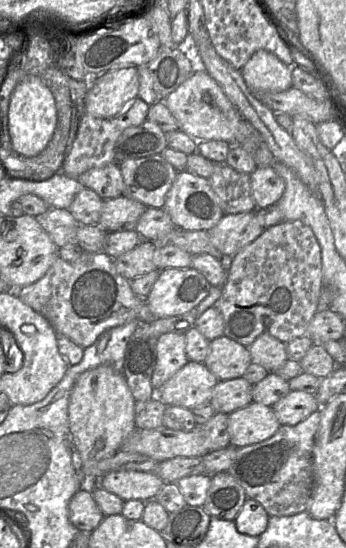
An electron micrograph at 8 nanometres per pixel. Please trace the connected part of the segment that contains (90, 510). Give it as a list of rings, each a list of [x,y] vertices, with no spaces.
[[[82,487],[73,495],[68,511],[71,523],[79,530],[88,532],[97,528],[105,517],[94,500],[90,487]]]

